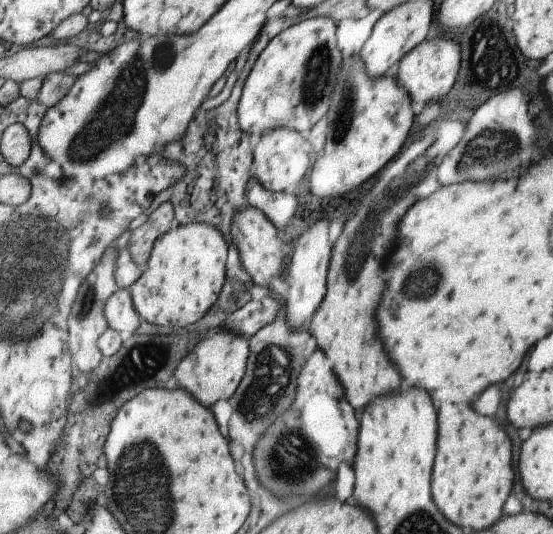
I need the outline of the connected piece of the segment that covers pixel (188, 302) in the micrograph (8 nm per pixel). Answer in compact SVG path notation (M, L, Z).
M191 223L181 225L166 232L155 241L150 261L144 268L141 278L129 288L134 298L135 308L142 316L142 320L157 326L186 327L197 320L201 320L207 310L217 302L221 290L229 275L228 254L229 243L226 234L215 225L209 223Z

